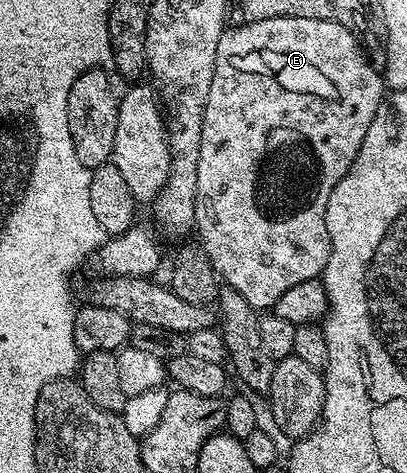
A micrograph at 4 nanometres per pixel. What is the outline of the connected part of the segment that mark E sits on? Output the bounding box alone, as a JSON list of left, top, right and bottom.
[195,18,385,312]

